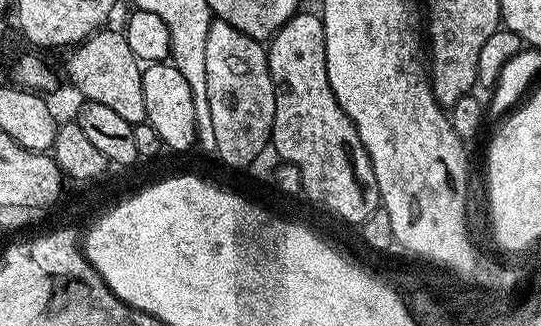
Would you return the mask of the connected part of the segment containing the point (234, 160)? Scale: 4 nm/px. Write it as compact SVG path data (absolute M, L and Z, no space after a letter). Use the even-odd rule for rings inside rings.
M214 18L207 33L206 76L216 156L229 167L248 168L272 140L275 93L268 52L260 40L249 38L230 23Z

